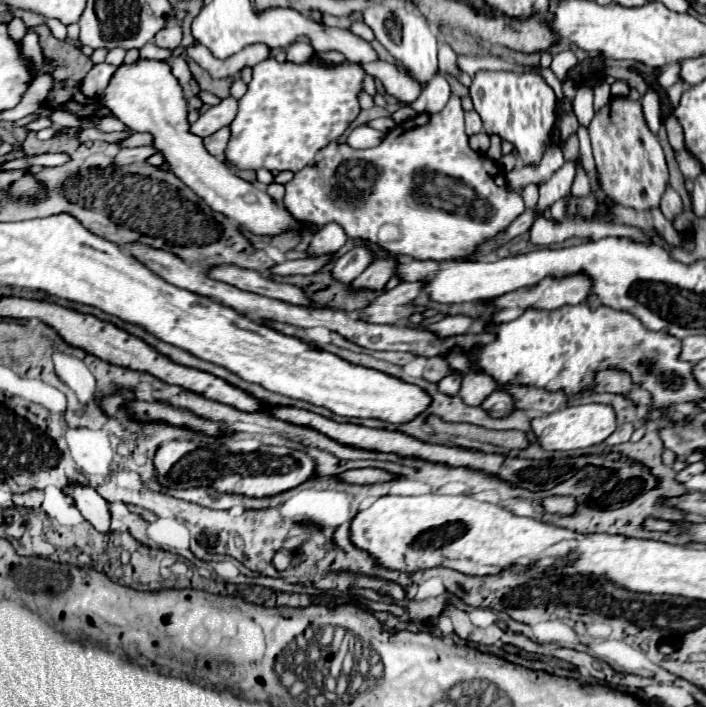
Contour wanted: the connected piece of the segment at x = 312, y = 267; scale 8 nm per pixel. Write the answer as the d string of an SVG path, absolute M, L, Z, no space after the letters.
M330 255L314 257L314 259L298 259L298 261L284 261L270 267L272 275L312 275L316 273L324 263L328 263Z

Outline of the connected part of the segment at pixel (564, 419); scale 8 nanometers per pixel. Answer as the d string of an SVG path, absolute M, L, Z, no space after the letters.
M570 405L560 411L548 413L544 417L536 417L530 421L532 433L538 437L538 443L546 451L572 451L572 449L586 449L596 443L602 443L610 433L616 429L616 415L610 405Z

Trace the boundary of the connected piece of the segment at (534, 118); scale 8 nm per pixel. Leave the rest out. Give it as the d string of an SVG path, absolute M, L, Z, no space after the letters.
M478 71L472 79L470 95L474 109L482 117L486 133L496 133L506 141L512 141L524 163L538 163L546 151L546 141L556 121L554 91L536 73L514 71Z

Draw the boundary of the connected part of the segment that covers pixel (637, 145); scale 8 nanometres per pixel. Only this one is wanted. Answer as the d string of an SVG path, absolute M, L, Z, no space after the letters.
M612 97L600 111L594 113L588 125L592 155L600 191L618 205L636 211L654 209L668 187L668 167L656 135L644 125L640 101L628 97Z

